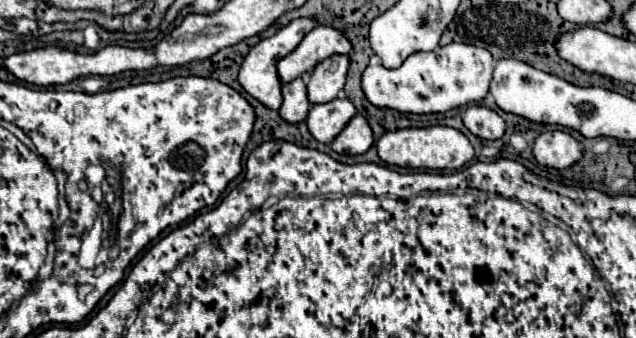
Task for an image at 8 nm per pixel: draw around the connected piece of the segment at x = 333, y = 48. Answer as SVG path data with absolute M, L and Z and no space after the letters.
M316 26L288 56L278 62L278 76L282 84L288 84L314 70L318 62L334 54L348 54L348 50L352 48L338 30L332 30L330 26Z

